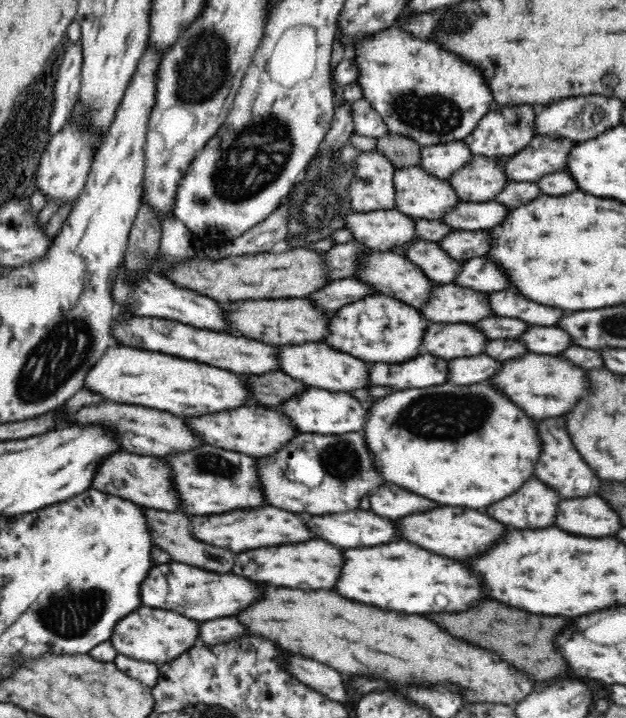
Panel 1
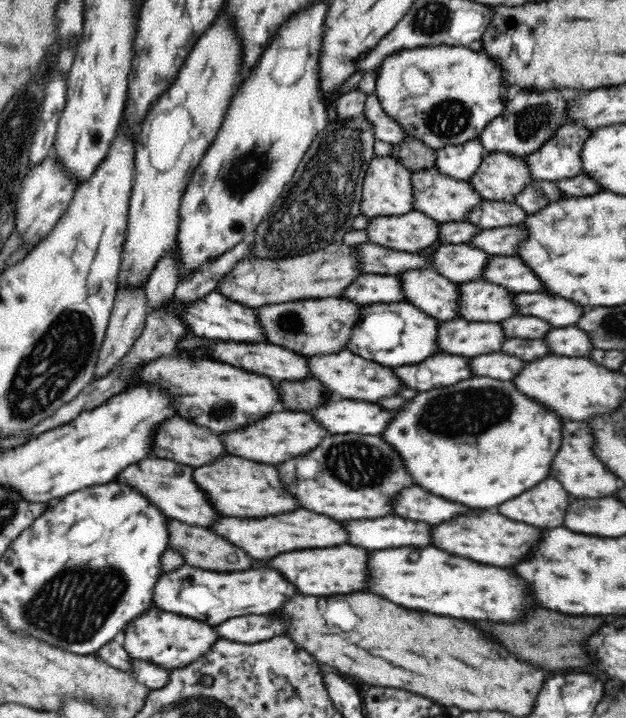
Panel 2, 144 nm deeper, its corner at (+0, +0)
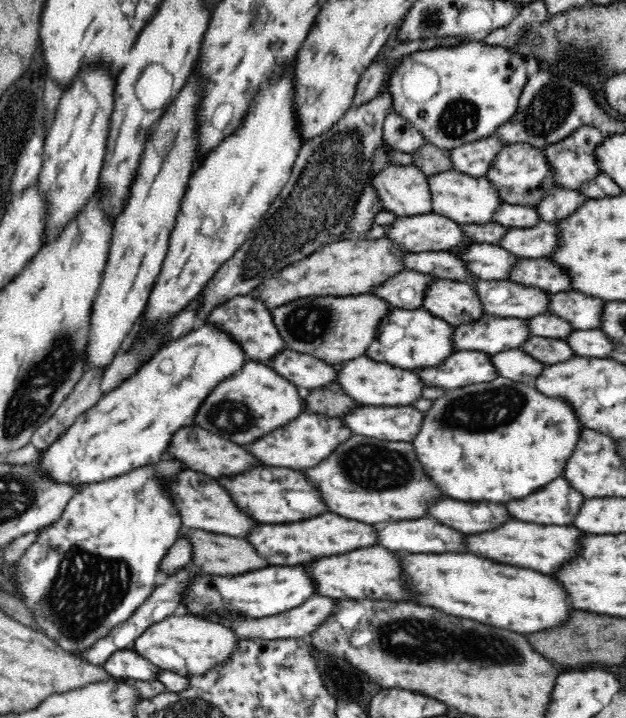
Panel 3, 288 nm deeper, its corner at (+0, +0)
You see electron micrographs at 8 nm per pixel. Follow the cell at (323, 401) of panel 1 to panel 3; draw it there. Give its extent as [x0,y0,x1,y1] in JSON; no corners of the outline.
[342,406,426,444]

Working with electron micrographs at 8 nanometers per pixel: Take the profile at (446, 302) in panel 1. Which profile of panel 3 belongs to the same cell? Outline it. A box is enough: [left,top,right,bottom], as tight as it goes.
[476,280,550,318]

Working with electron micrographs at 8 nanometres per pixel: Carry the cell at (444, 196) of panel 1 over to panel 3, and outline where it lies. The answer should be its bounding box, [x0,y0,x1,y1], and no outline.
[428,170,506,226]

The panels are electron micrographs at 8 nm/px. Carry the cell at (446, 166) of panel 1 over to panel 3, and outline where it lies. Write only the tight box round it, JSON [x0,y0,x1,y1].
[450,136,506,178]

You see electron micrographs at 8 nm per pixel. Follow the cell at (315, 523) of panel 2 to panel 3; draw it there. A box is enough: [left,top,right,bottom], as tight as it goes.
[248,514,380,564]

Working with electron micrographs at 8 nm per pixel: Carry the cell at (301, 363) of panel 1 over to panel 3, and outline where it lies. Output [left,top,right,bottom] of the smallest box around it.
[336,356,426,406]

